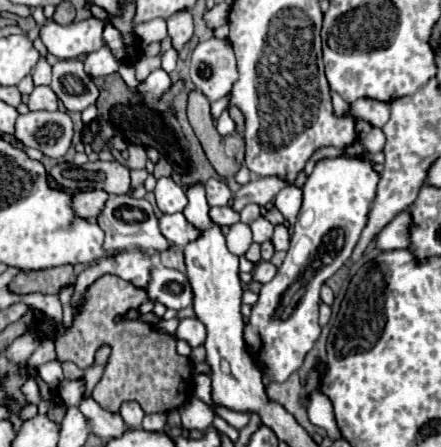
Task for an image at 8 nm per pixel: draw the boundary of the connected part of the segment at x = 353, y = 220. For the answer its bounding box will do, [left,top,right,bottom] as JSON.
[245,140,379,382]

